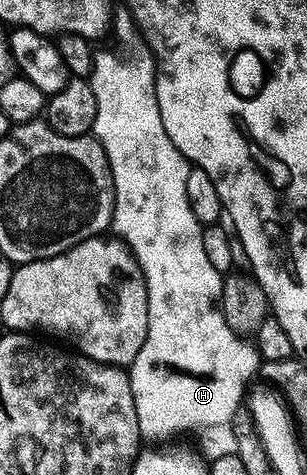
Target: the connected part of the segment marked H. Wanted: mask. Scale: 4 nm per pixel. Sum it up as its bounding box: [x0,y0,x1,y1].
[88,20,262,442]

